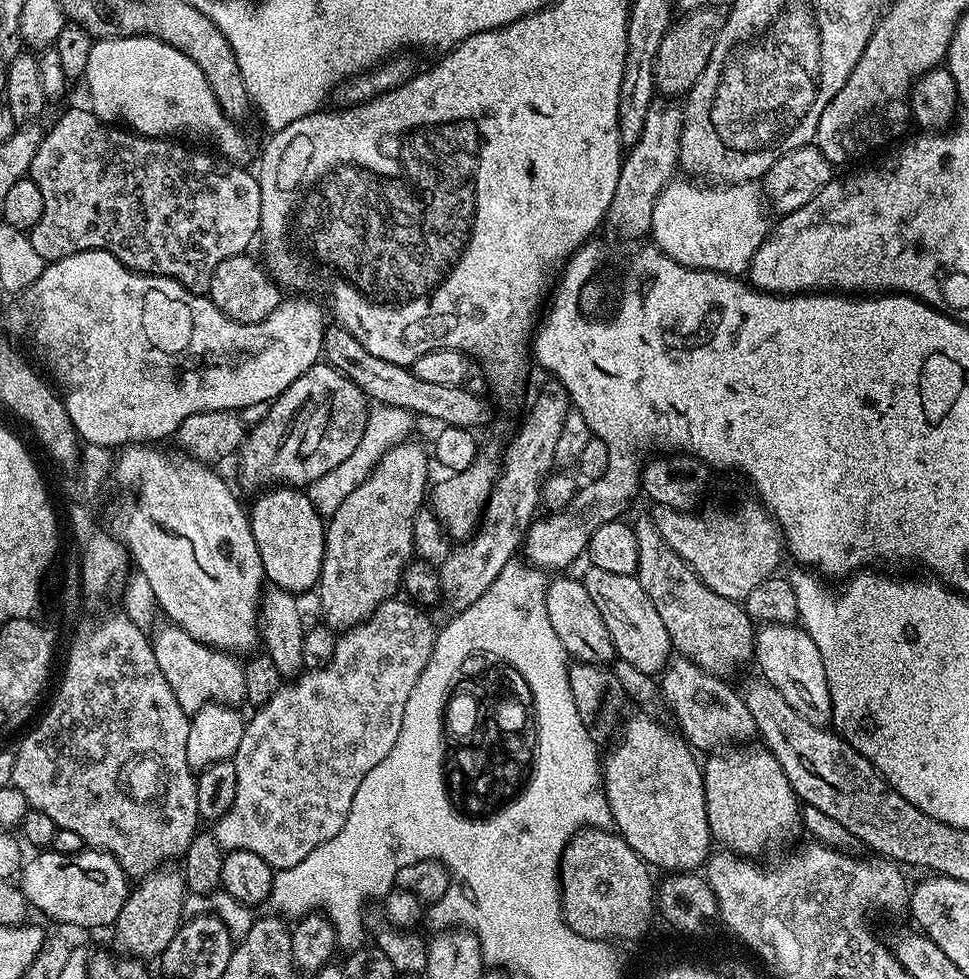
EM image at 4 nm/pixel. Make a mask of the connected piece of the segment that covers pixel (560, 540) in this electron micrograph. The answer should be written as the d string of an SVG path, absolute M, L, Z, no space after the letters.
M614 458L610 466L606 466L606 474L580 486L564 509L545 515L545 520L543 518L533 520L522 540L522 552L527 563L541 570L571 569L568 567L579 556L583 557L587 553L590 538L594 538L594 530L598 530L598 526L606 526L606 522L614 522L625 515L623 512L631 506L636 492L638 496L641 491L641 471L641 461Z

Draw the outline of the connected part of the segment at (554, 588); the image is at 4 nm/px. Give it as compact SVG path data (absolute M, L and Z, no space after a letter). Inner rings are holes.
M560 574L555 578L549 579L548 589L546 590L546 614L550 614L550 626L554 626L554 634L558 634L558 642L568 651L569 657L573 661L582 664L602 664L611 665L612 661L617 659L614 650L614 642L610 642L610 630L606 630L606 622L602 622L602 614L598 614L598 606L594 606L594 598L586 594L586 586L583 579L576 580L572 574Z

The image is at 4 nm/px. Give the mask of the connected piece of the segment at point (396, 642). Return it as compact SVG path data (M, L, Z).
M400 599L382 602L363 622L341 631L334 646L334 658L326 666L301 671L291 682L281 683L280 689L253 711L256 713L245 723L242 742L238 742L234 757L238 770L234 806L211 829L213 838L225 852L250 850L250 854L258 854L262 862L279 870L298 866L306 854L318 850L322 842L330 842L342 830L362 778L394 750L398 730L402 730L406 698L410 698L414 682L426 670L426 662L430 662L436 648L438 628L424 613L427 611Z

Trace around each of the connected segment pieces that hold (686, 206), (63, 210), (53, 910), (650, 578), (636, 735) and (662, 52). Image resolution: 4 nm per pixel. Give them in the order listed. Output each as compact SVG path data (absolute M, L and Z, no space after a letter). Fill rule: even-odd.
M673 178L665 186L654 206L650 236L656 239L653 240L655 247L687 268L743 277L770 231L769 213L761 189L752 182L709 186L692 178L680 179Z
M72 108L64 113L56 122L56 125L45 131L44 141L38 146L38 154L34 154L34 162L30 169L30 178L42 190L44 209L42 218L30 229L34 250L46 262L61 260L70 254L78 254L86 250L102 250L114 254L133 272L142 272L146 276L165 276L171 280L177 280L186 290L190 290L199 296L205 295L210 286L210 278L214 278L214 270L218 262L222 262L231 256L238 256L249 251L252 239L257 239L262 218L262 194L260 193L260 181L255 175L247 172L247 167L234 164L230 160L217 158L215 155L207 156L207 151L197 150L192 146L185 146L180 142L173 142L168 138L153 138L133 134L120 126L109 126L105 121L99 120L95 112L84 108Z
M40 850L37 851L35 855L36 857L34 857L29 864L27 861L27 863L23 865L22 871L18 876L18 887L20 891L24 893L24 899L28 901L29 905L31 905L35 911L37 908L42 915L49 916L50 919L57 920L60 924L73 924L76 928L100 928L103 924L108 924L108 926L115 925L118 914L122 910L122 906L126 902L126 898L128 897L128 893L130 891L130 877L124 873L122 866L111 854L95 850L85 850L79 852L78 854L58 854L57 852L53 852L51 850Z
M644 514L634 520L632 533L638 542L635 577L642 590L646 590L646 598L654 602L654 610L658 610L662 626L670 634L673 649L702 666L702 670L725 678L731 677L731 672L743 660L751 661L756 651L757 629L743 607L735 600L722 598L722 594L714 594L695 570L666 546L651 515Z
M630 716L623 721L622 731L619 733L620 741L618 736L611 745L613 748L609 750L608 756L606 752L602 760L604 793L612 811L615 831L653 869L665 868L663 871L668 874L703 869L713 851L714 841L706 818L701 761L696 761L697 753L679 731L671 727L668 729L652 716Z
M719 7L693 8L685 16L688 16L685 20L677 19L668 29L658 50L656 87L659 95L664 98L676 98L679 92L681 94L691 92L702 70L706 70L706 62L710 62L714 42L726 19L725 13Z

